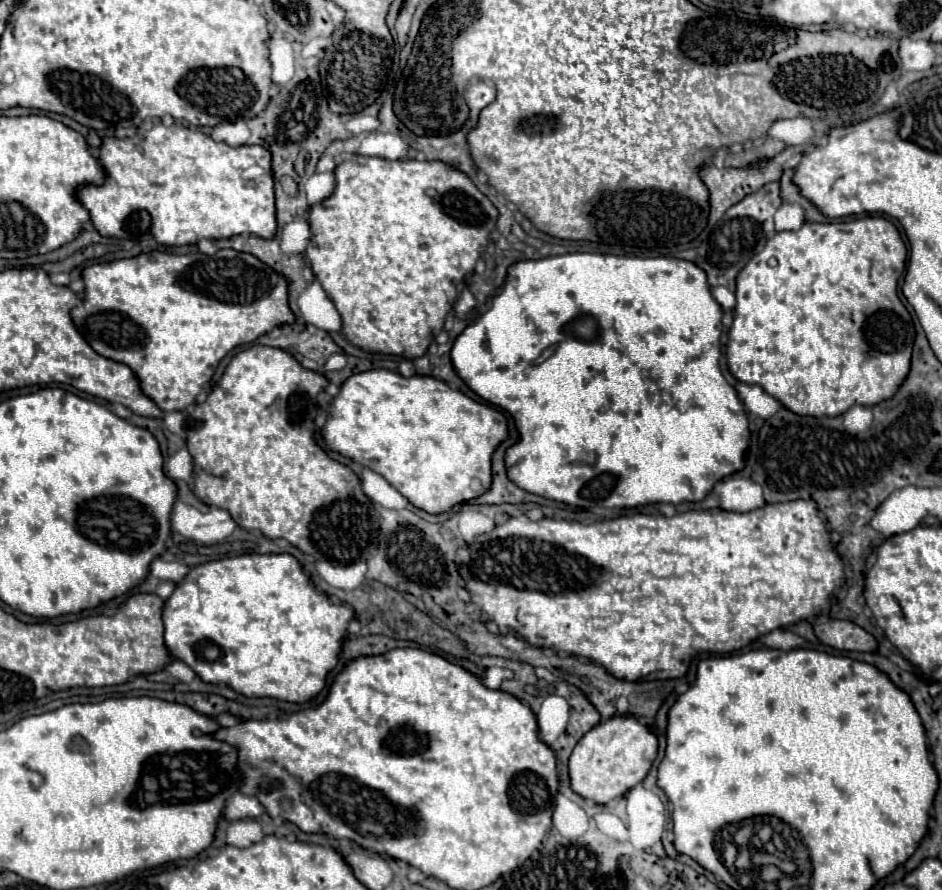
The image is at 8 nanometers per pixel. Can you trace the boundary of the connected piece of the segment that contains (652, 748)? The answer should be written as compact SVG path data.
M636 716L610 718L604 724L596 724L588 734L580 738L570 756L570 786L576 794L596 804L608 804L616 796L624 796L630 788L640 784L652 768L658 752L658 740L654 732L642 724Z

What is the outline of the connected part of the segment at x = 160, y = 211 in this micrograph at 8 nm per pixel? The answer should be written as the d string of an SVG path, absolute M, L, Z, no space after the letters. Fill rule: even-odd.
M172 124L172 126L152 126L146 134L136 134L132 138L106 138L102 148L100 148L100 164L106 170L106 182L102 186L84 186L78 192L78 200L88 208L92 224L96 226L96 230L102 236L112 236L112 238L124 238L124 240L146 240L152 238L154 242L162 244L162 246L186 246L186 244L198 244L204 238L232 238L236 234L244 234L250 232L254 236L260 238L274 238L278 224L276 224L276 198L274 198L274 172L270 170L270 150L266 150L264 146L240 146L240 148L230 148L224 142L216 142L212 136L200 132L200 130L192 130L180 124Z

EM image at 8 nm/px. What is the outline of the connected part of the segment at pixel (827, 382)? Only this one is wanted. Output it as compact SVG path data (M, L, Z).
M866 216L856 218L850 222L828 222L828 224L814 224L806 222L800 230L792 232L776 232L774 238L766 242L764 252L756 254L738 274L736 280L736 308L734 308L734 324L728 332L726 344L726 358L728 368L736 380L746 384L758 384L764 388L766 394L778 398L788 410L796 414L810 414L810 416L840 416L850 410L854 404L874 406L894 396L894 390L902 386L906 374L910 372L910 354L916 338L916 330L910 318L910 312L898 298L898 278L906 270L906 244L898 232L898 228L882 218L882 216Z

